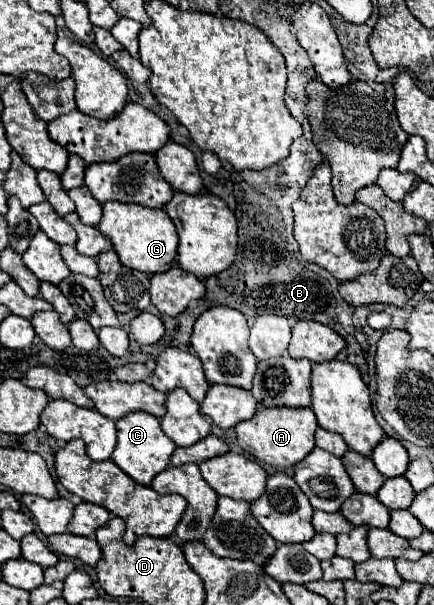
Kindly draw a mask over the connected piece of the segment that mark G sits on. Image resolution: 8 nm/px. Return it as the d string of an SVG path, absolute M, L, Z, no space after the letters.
M107 202L103 206L103 218L97 228L107 240L111 240L121 264L127 268L151 276L157 272L167 272L177 262L177 232L165 210L153 210L139 204Z

